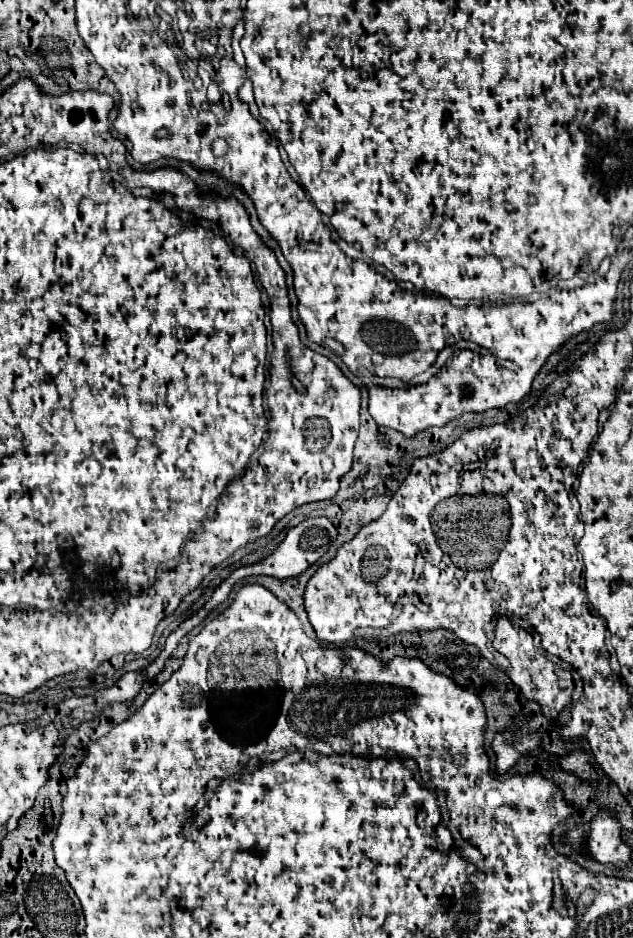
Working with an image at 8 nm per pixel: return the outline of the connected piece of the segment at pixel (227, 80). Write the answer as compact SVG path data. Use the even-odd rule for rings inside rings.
M224 56L220 61L220 68L217 76L221 78L220 88L225 91L230 98L238 99L238 90L245 79L245 71L239 67L231 57Z

